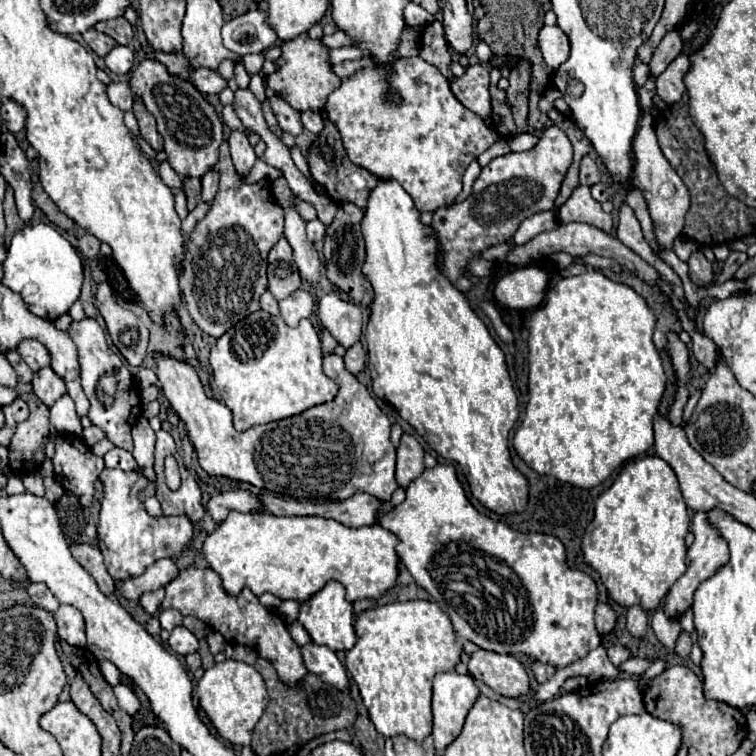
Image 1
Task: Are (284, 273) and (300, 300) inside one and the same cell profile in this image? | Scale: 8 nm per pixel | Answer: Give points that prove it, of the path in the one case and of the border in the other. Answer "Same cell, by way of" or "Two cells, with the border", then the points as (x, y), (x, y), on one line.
Two cells, with the border (278, 302), (282, 301), (283, 299), (286, 299), (287, 297), (289, 297), (289, 295), (291, 295), (291, 293), (295, 293), (297, 289), (301, 288)

